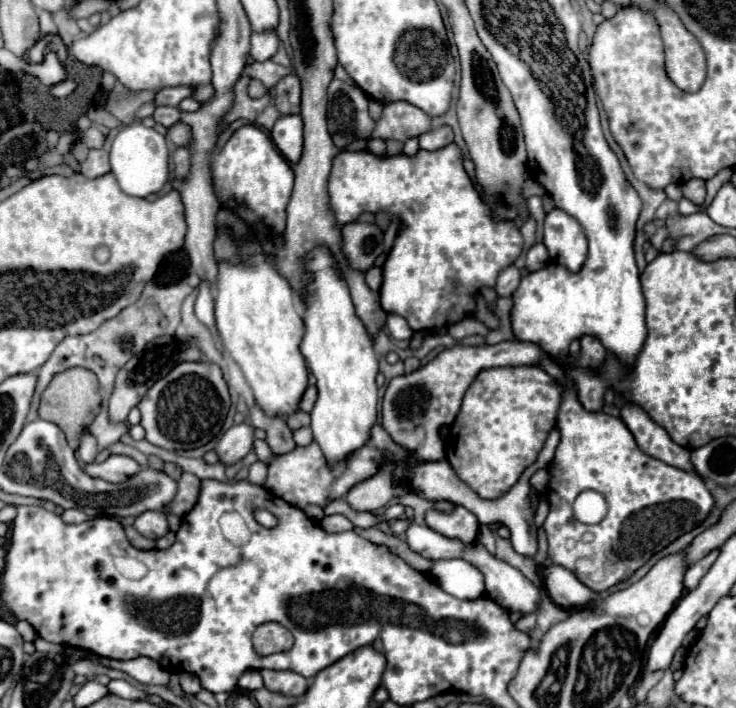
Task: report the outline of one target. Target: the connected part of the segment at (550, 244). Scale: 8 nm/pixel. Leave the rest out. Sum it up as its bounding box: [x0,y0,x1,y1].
[543,208,587,272]

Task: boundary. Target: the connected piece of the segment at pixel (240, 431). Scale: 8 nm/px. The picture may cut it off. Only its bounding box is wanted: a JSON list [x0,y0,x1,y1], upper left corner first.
[215,422,255,464]

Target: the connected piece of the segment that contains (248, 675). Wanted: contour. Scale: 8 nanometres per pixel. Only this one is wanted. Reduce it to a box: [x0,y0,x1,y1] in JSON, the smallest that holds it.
[237,670,263,692]

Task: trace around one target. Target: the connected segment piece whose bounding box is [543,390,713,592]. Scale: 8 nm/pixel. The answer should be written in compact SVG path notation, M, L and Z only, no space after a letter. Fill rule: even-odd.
M573 390L563 392L563 402L557 416L557 428L561 432L561 442L555 450L555 458L549 464L549 514L545 520L545 532L549 540L549 560L553 564L559 564L567 570L571 570L585 586L589 586L595 592L603 592L629 576L633 576L635 570L639 570L655 552L663 550L667 544L677 540L681 534L693 530L699 526L707 514L713 508L713 498L695 472L685 472L679 468L673 468L645 452L637 446L631 430L625 426L623 420L609 416L605 412L587 412ZM595 490L603 494L607 500L609 512L607 516L595 524L581 524L573 516L573 502L575 498L585 492Z

